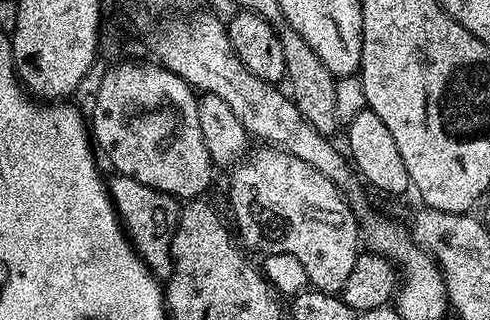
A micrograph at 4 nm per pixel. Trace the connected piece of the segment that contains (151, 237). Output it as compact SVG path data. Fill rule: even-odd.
M115 173L109 179L111 202L119 212L119 222L127 233L127 238L134 245L136 253L145 261L145 265L160 281L171 278L175 262L171 256L171 246L175 230L179 228L180 200L169 193L153 189L149 185L141 185L141 181L133 181L133 177Z

